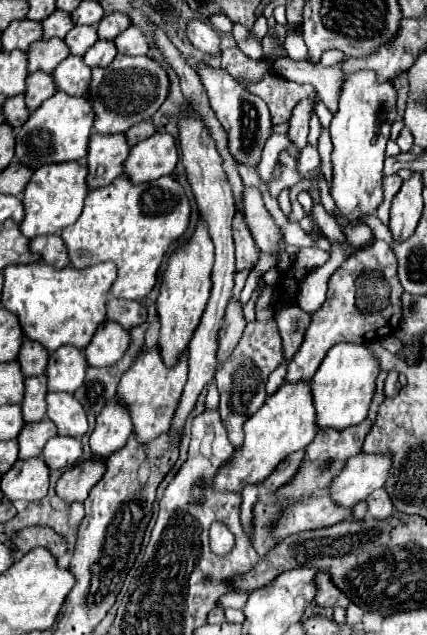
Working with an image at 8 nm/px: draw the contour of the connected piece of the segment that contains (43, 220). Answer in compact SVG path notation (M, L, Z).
M58 162L50 166L40 166L34 172L34 178L30 180L22 196L26 208L26 218L20 224L22 234L32 240L42 234L60 232L74 220L78 220L84 206L84 198L88 194L86 176L88 176L88 166L84 162Z

